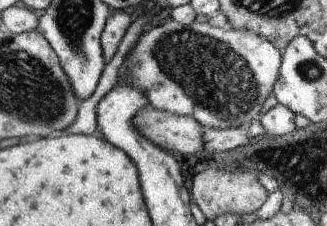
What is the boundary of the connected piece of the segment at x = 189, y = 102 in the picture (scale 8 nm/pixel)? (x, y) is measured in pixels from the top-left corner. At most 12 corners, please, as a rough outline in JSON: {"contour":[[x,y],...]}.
{"contour":[[144,27],[116,82],[234,129],[259,118],[281,51],[256,32]]}

